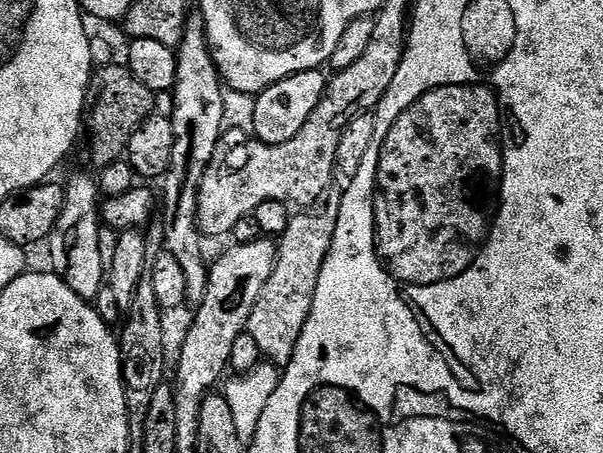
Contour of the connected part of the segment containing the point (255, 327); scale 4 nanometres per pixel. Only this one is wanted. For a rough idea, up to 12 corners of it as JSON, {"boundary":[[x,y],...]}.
{"boundary":[[284,258],[260,292],[245,333],[267,363],[296,352],[306,306],[306,260]]}

